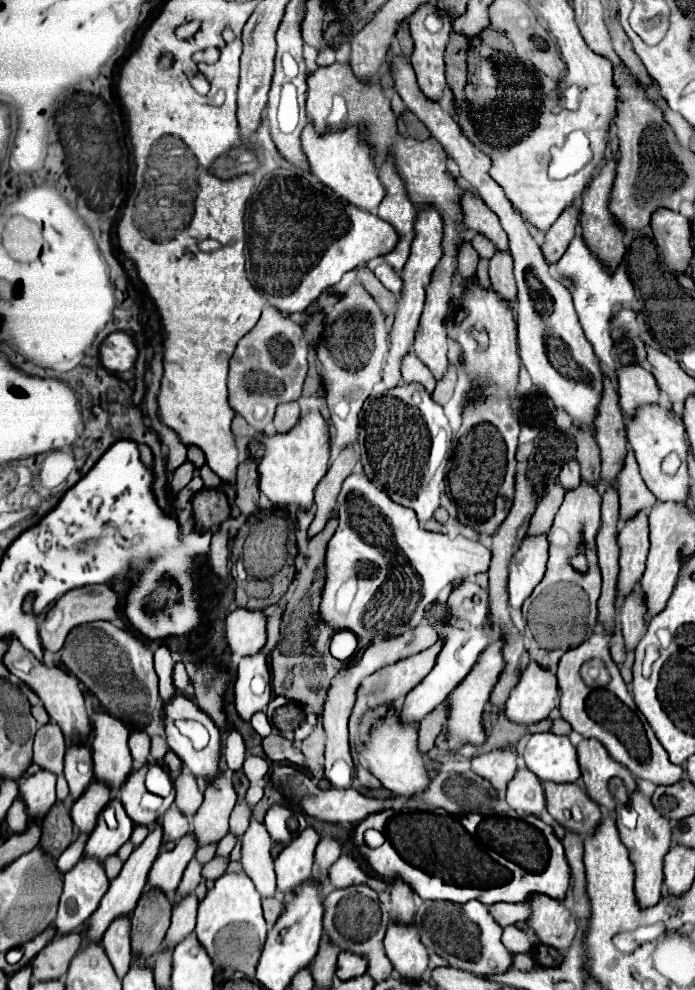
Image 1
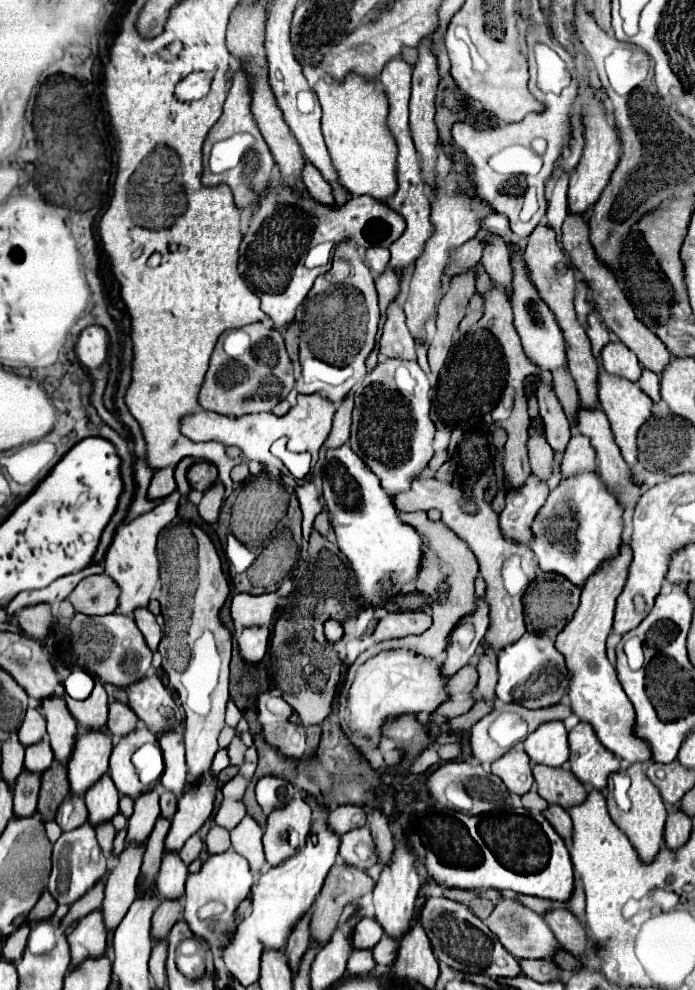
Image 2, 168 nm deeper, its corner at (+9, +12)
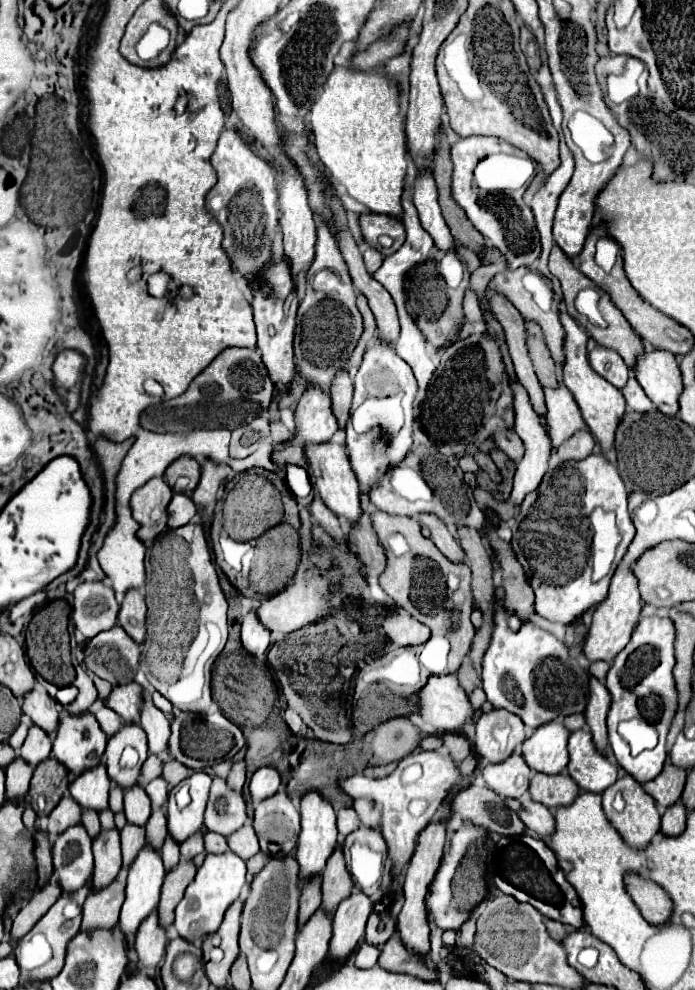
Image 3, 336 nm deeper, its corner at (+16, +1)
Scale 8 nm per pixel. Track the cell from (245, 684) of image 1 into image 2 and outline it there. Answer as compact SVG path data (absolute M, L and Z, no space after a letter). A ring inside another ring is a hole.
M265 627L243 629L239 635L241 661L251 667L257 667L265 657L267 641L269 641L269 629L265 629Z

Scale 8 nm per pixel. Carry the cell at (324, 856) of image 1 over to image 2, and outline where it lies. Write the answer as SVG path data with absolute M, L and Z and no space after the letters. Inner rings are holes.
M355 805L337 807L327 815L327 825L331 825L331 831L335 829L337 835L343 835L351 829L365 825L365 811L361 807L355 807Z

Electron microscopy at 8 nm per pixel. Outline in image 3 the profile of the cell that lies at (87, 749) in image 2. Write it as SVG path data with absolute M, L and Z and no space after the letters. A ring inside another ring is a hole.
M88 712L88 714L66 714L64 718L60 718L58 730L56 730L56 738L54 738L54 746L52 746L52 754L66 766L70 768L70 772L76 776L80 774L84 768L96 766L104 754L104 746L106 746L106 736L100 730L96 718ZM84 730L90 732L90 738L84 738Z

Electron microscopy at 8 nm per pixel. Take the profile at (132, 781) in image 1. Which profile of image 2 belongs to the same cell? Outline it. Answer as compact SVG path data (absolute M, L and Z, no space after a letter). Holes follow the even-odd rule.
M135 729L133 733L125 735L111 753L111 763L109 763L109 773L111 779L115 783L115 787L119 789L121 795L127 795L131 799L137 799L139 795L143 795L145 791L149 791L137 777L133 765L131 765L131 755L145 743L155 741L155 735L147 729Z

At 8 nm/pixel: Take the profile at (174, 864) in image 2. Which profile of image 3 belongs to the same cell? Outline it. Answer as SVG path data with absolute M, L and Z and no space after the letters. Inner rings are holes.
M168 836L160 852L162 852L164 868L166 868L166 870L172 870L172 868L178 864L178 860L180 860L180 844L178 844L172 836Z

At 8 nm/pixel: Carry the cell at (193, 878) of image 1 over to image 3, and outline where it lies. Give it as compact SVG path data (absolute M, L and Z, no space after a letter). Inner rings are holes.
M198 832L198 834L192 834L190 838L184 840L184 844L180 844L180 852L182 852L182 860L192 860L196 854L202 854L204 852L204 834Z

